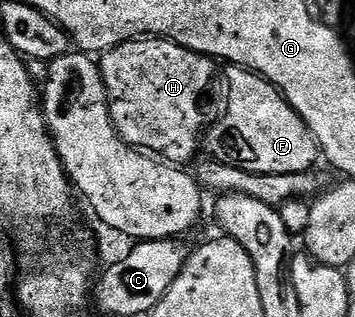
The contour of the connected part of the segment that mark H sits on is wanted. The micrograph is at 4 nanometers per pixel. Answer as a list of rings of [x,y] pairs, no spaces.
[[[157,36],[133,38],[106,51],[101,55],[100,69],[116,132],[135,150],[149,152],[172,166],[193,163],[202,129],[220,114],[217,68],[215,59],[207,54],[197,54]]]

